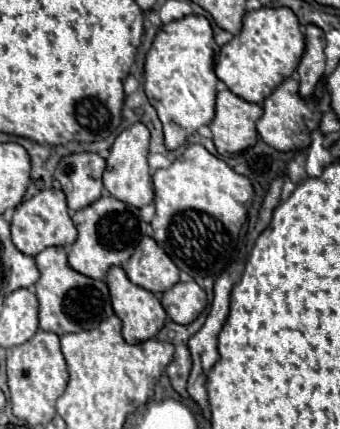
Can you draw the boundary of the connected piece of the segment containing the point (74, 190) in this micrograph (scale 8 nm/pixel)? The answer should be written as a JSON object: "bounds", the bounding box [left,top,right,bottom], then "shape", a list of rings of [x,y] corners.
{"bounds":[55,154,101,210],"shape":[[[69,154],[59,160],[55,178],[67,196],[67,206],[71,210],[81,210],[101,196],[101,182],[91,176],[89,154]]]}

